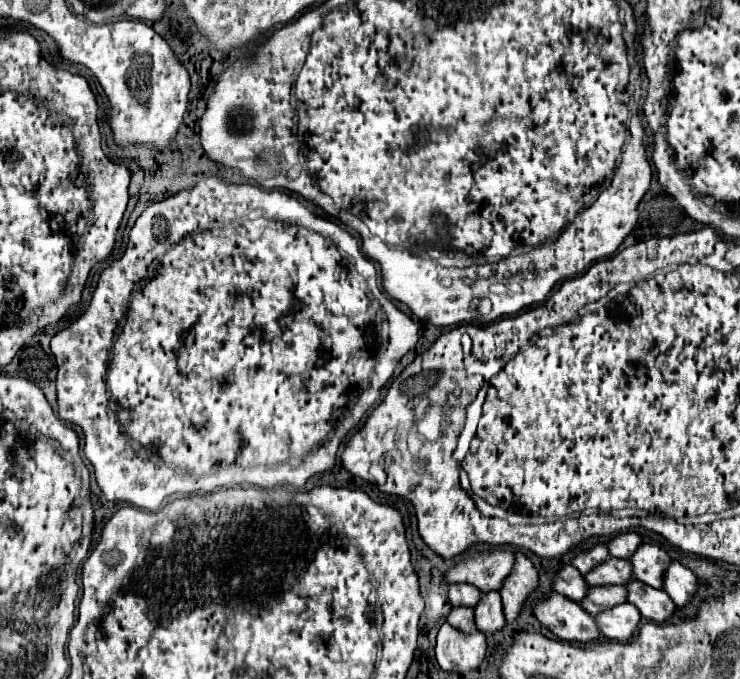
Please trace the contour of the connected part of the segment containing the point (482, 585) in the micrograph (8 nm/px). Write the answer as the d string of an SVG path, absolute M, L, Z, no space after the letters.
M473 551L467 559L449 567L443 577L447 583L471 583L483 593L499 591L503 579L513 567L515 555L511 551Z

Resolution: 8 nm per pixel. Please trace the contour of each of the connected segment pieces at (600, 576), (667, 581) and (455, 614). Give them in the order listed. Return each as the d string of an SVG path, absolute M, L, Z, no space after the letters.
M607 557L603 563L595 565L583 577L587 585L625 585L633 579L633 573L631 573L631 563L627 559Z
M673 561L663 575L663 591L673 599L675 605L683 607L689 603L691 595L695 593L697 583L695 583L695 575L683 567L681 563Z
M453 607L447 621L461 631L475 631L473 609L469 609L469 607Z

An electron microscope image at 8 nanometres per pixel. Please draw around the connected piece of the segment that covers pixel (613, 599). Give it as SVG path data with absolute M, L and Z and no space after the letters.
M589 587L587 595L581 599L581 607L589 611L589 615L597 615L623 601L627 601L625 587Z

